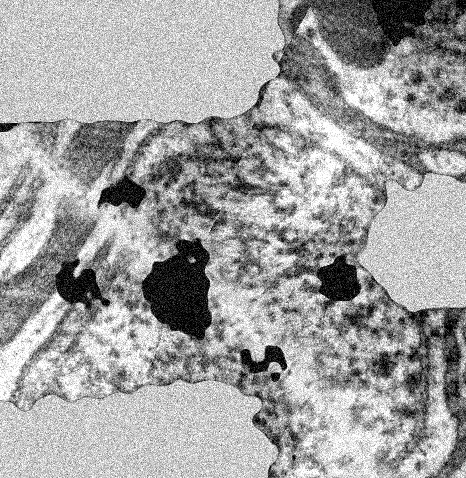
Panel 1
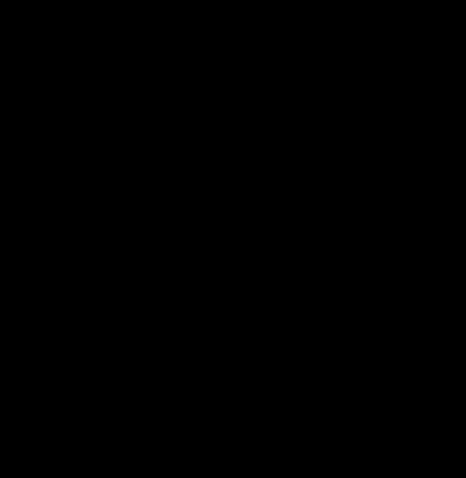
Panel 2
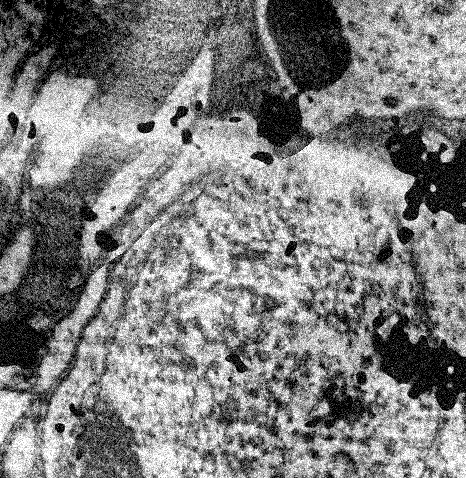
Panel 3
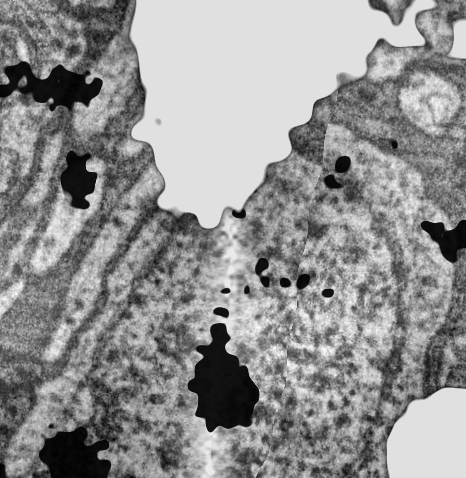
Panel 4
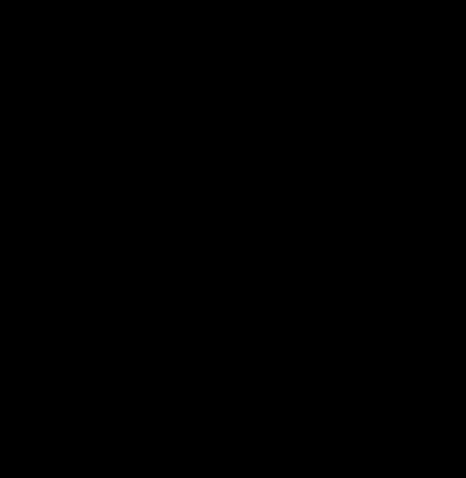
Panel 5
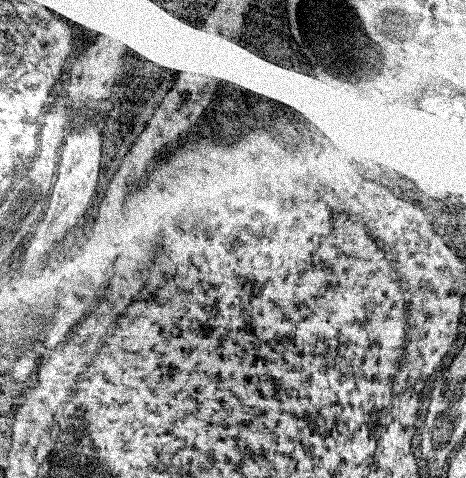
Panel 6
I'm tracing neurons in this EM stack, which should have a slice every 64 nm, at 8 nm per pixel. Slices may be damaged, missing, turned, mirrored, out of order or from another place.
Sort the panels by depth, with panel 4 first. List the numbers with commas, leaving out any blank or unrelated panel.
4, 6, 3, 1

